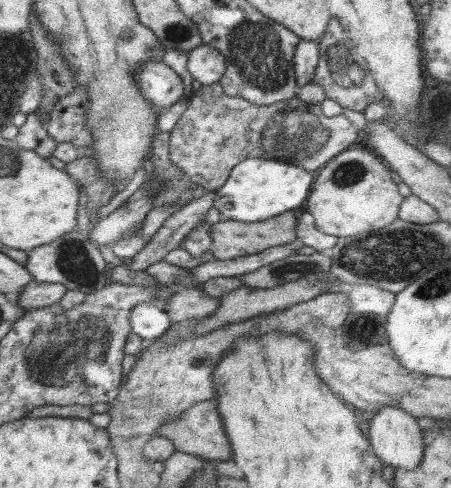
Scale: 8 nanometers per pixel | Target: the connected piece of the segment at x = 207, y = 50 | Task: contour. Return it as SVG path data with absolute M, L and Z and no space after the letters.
M198 46L187 53L187 71L192 80L210 86L225 73L225 56L212 46Z

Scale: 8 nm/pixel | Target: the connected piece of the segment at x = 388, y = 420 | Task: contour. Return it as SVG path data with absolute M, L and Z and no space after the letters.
M394 406L380 408L371 419L368 432L373 454L379 458L383 465L410 472L410 470L418 468L424 459L423 430L420 429L416 417L402 408L394 408Z

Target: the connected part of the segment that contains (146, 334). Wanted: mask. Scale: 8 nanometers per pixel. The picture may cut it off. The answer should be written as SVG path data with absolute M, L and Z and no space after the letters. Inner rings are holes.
M151 301L134 305L129 317L132 333L144 340L154 340L166 333L171 327L169 314Z

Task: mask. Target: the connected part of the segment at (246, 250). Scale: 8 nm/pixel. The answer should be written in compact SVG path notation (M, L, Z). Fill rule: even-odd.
M300 211L284 212L269 220L256 223L238 223L232 220L222 220L210 228L213 246L210 252L217 260L232 260L240 256L258 255L271 247L287 246L298 242L295 228L299 220Z

